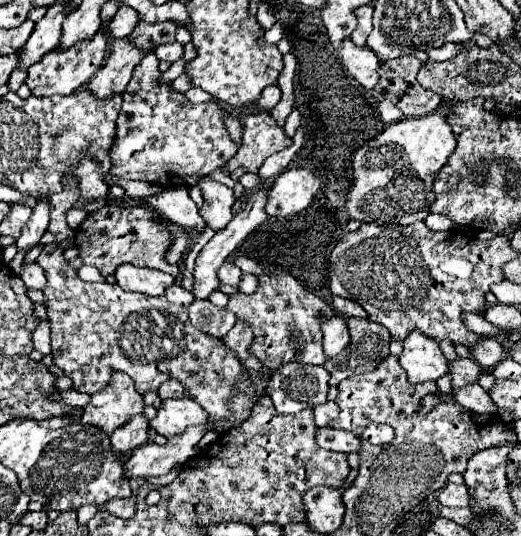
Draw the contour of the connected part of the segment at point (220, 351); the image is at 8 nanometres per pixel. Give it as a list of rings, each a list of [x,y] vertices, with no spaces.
[[[44,245],[38,257],[38,265],[44,269],[48,279],[44,297],[46,297],[46,311],[52,329],[50,331],[52,357],[56,367],[60,367],[64,375],[74,381],[74,389],[94,395],[102,391],[108,383],[112,383],[114,371],[128,373],[134,379],[140,395],[148,391],[156,391],[168,379],[178,379],[184,385],[186,393],[194,397],[194,401],[198,401],[210,413],[210,423],[230,419],[232,415],[230,397],[234,385],[242,379],[246,367],[234,355],[234,351],[226,349],[222,341],[192,327],[188,319],[188,307],[192,305],[194,295],[190,291],[186,291],[180,285],[172,285],[166,289],[162,297],[148,297],[142,293],[122,291],[122,287],[118,287],[116,283],[114,285],[106,281],[88,283],[76,275],[76,271],[68,265],[62,253],[64,249],[60,245]]]

